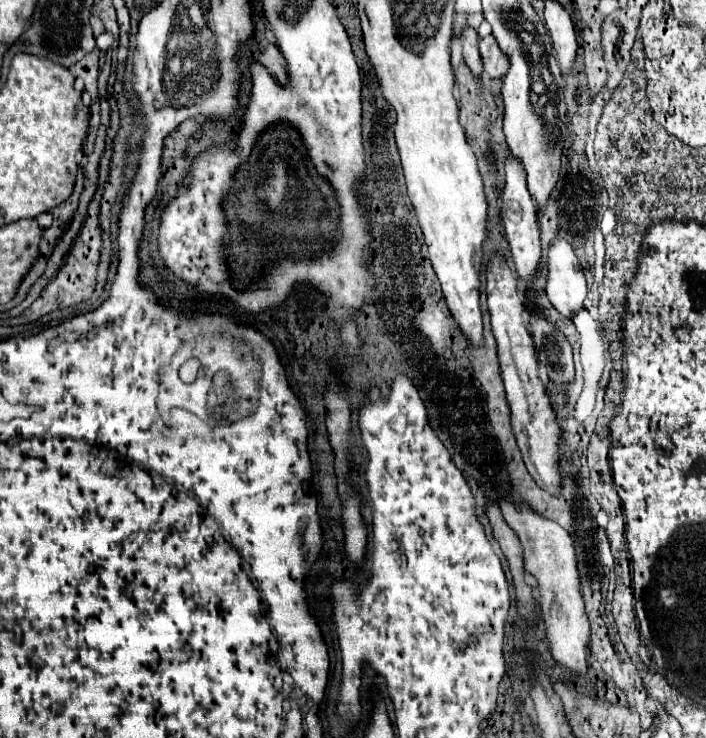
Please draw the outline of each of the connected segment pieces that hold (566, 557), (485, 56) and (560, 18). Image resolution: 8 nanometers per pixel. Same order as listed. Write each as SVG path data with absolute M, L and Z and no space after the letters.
M504 499L500 503L506 523L516 531L524 549L524 567L538 581L542 597L542 619L546 625L546 639L554 661L572 673L586 673L586 649L590 645L590 625L584 613L580 593L580 579L576 571L576 553L570 535L554 521L532 513L526 505Z
M492 35L480 39L480 57L482 57L482 73L486 77L502 77L508 69L508 59L496 45Z
M546 1L544 19L546 19L546 27L550 31L552 43L554 43L554 51L556 51L562 75L568 77L574 67L574 59L576 59L576 51L578 51L572 19L558 1Z

